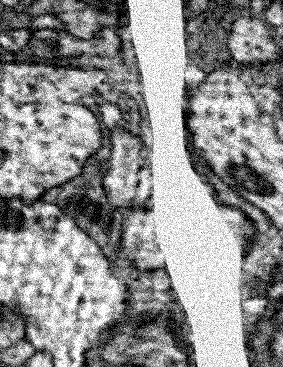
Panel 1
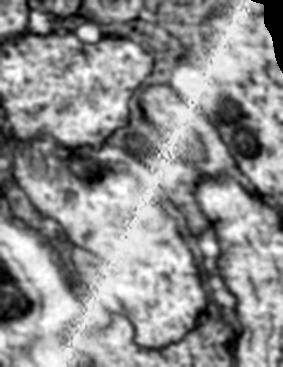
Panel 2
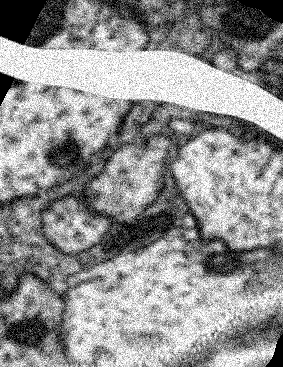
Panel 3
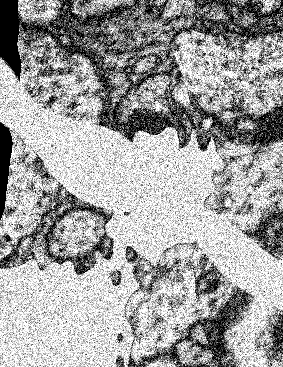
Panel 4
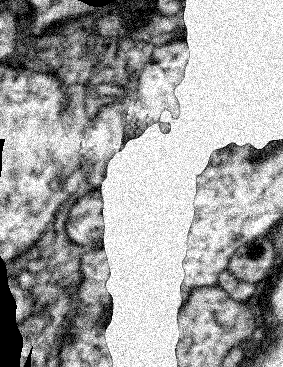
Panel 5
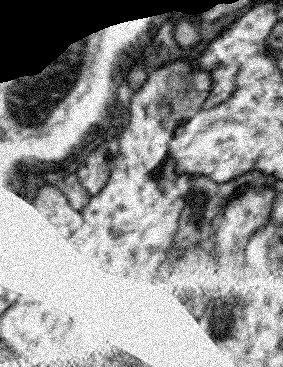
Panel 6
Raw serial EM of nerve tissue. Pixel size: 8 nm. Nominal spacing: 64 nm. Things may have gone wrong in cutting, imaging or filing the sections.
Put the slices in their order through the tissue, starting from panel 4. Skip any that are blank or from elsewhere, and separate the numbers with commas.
4, 5, 3, 1, 6, 2

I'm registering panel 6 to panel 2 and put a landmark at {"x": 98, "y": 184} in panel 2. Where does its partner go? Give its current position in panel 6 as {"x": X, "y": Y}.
{"x": 143, "y": 184}

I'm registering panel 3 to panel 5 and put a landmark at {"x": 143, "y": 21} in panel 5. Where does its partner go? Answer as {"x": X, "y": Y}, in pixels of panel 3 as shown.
{"x": 244, "y": 35}

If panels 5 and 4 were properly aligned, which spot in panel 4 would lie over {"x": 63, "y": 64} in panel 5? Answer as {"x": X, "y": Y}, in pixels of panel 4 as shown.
{"x": 106, "y": 46}

